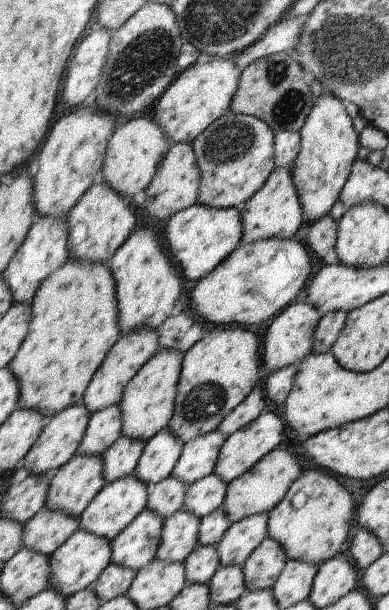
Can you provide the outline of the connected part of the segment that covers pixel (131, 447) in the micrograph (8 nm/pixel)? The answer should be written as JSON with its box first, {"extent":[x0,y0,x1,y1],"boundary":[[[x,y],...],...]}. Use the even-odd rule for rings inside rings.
{"extent":[102,435,145,484],"boundary":[[[121,435],[102,456],[105,484],[134,473],[145,449],[145,441]]]}

